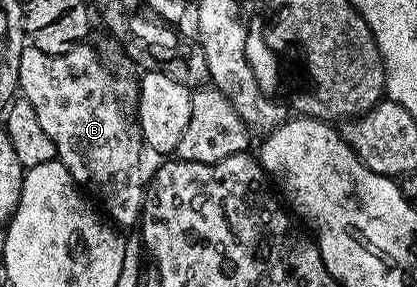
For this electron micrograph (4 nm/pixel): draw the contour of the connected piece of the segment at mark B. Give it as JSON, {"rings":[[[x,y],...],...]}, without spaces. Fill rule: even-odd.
{"rings":[[[88,43],[76,45],[66,51],[66,55],[46,55],[46,51],[25,47],[18,63],[19,92],[23,100],[34,107],[39,125],[54,142],[58,160],[66,167],[66,171],[70,171],[77,185],[99,202],[103,212],[117,226],[135,226],[144,212],[146,192],[146,177],[140,174],[142,142],[133,130],[132,133],[128,130],[128,121],[124,118],[126,109],[114,88],[114,77],[109,66],[100,62],[99,55],[90,46]]]}

